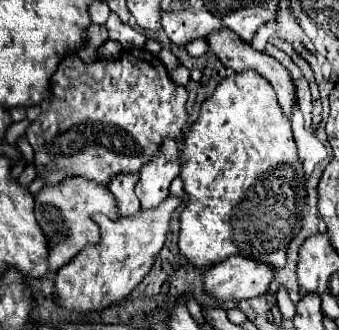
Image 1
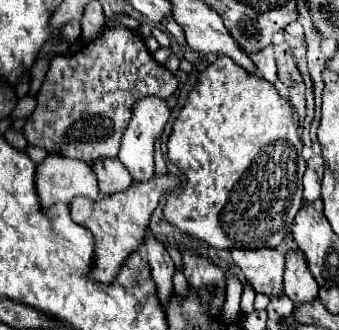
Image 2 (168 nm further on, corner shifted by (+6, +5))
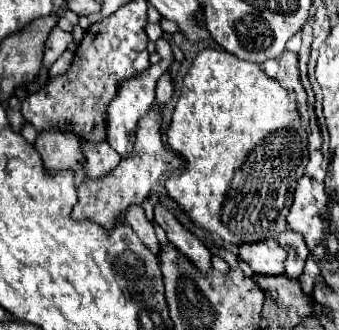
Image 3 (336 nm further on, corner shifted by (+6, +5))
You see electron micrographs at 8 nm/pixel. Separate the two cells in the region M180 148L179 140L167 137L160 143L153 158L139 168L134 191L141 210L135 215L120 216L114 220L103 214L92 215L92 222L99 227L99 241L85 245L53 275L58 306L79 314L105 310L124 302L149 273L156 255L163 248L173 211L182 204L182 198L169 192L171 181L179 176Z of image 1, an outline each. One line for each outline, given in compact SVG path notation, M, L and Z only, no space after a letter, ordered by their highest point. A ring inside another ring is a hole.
M167 137L159 145L153 158L139 168L134 191L141 210L158 207L169 192L171 181L179 176L181 167L180 141Z
M168 194L158 207L139 210L135 215L114 220L103 214L92 215L92 222L99 227L99 241L85 245L53 275L58 306L70 312L87 314L124 302L149 273L156 255L163 248L173 211L181 204L182 198Z

